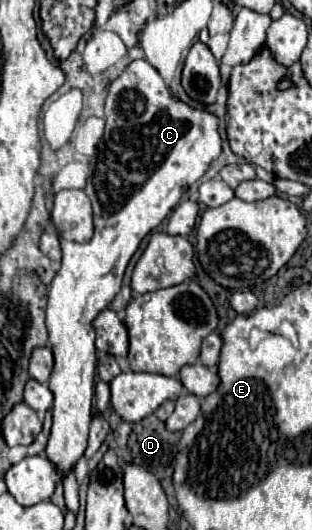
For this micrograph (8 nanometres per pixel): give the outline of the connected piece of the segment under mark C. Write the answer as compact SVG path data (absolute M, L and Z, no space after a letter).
M132 61L126 71L110 83L106 131L98 143L98 153L90 159L90 177L84 187L94 209L94 237L86 243L70 243L60 237L62 265L48 293L46 327L50 335L48 345L54 353L48 387L54 395L54 423L46 455L60 477L74 469L88 445L96 375L96 335L92 333L92 319L106 309L120 291L124 269L140 241L150 229L160 225L178 205L182 193L208 171L208 165L220 153L218 117L172 97L160 73L148 61Z

